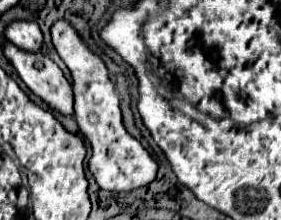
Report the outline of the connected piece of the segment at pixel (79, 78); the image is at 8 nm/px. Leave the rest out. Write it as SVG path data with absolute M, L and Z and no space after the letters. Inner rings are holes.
M57 21L51 29L53 45L65 65L73 75L73 91L75 91L75 119L81 129L81 135L91 145L89 171L95 177L97 185L110 192L127 192L141 187L147 187L157 175L157 163L143 149L143 145L133 139L121 121L119 97L109 81L105 63L89 51L83 39L67 21Z

